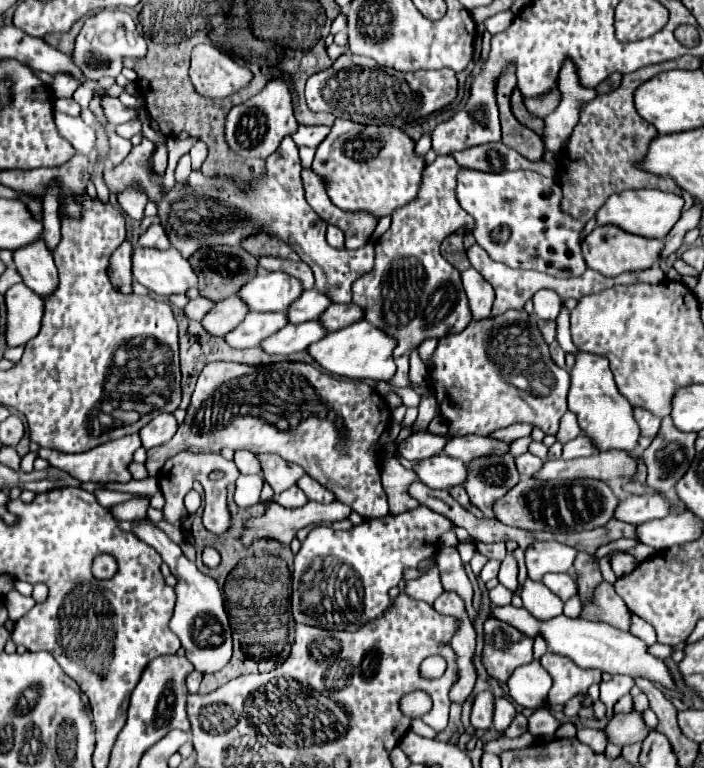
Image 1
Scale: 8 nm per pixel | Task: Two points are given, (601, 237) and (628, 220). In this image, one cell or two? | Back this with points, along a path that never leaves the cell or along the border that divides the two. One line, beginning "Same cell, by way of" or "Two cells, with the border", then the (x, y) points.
Two cells, with the border (597, 227), (614, 225), (616, 228), (621, 228), (624, 232), (629, 232), (630, 234), (636, 234), (636, 236), (663, 240)

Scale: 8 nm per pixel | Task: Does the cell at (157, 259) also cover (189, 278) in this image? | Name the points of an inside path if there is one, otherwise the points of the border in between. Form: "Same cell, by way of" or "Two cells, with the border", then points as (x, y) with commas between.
Same cell, by way of (173, 270)

